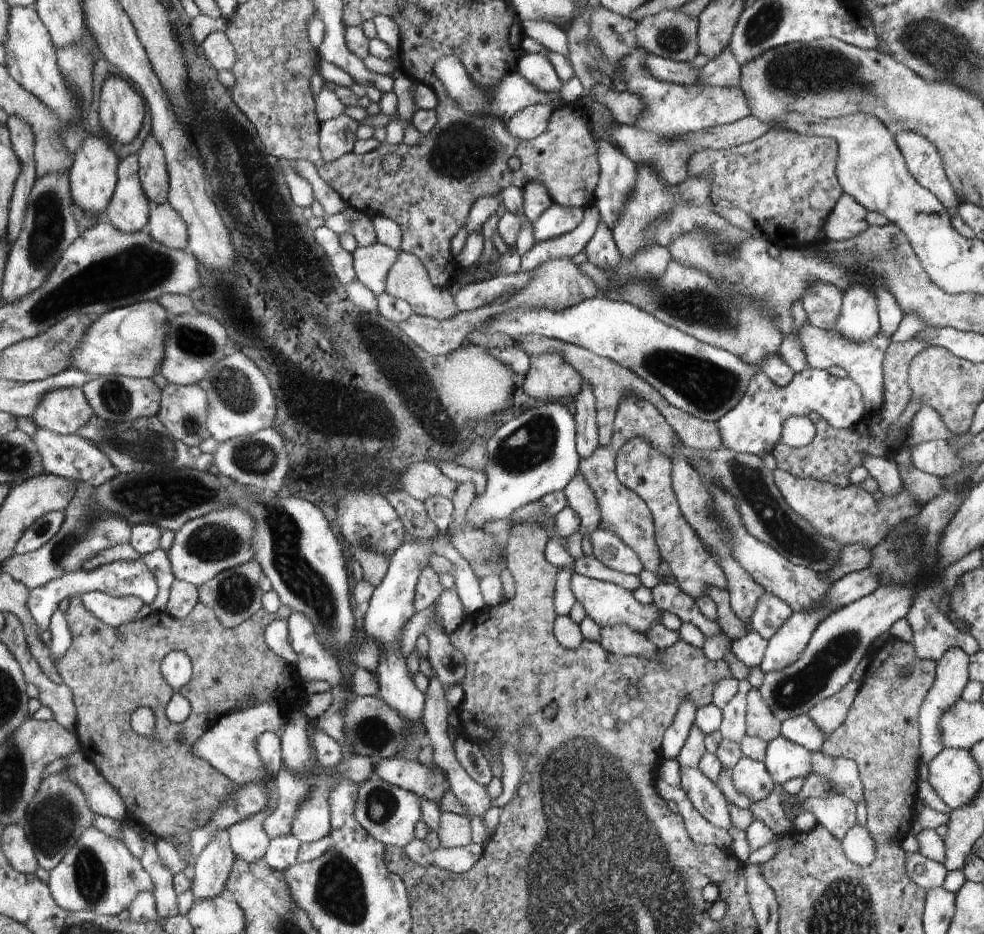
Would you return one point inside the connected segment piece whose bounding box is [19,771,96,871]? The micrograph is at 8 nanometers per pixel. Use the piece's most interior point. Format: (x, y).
(57, 815)

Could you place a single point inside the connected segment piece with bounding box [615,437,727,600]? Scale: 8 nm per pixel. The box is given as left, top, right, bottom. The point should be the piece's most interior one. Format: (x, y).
(640, 467)

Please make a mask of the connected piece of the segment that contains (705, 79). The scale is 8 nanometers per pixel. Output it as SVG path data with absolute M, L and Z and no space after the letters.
M729 46L716 59L701 68L699 84L706 87L741 89L741 68L729 52Z

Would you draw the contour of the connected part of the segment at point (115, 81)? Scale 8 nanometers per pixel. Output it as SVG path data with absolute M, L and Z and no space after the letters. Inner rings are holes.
M123 77L108 78L100 92L98 118L110 141L130 144L144 122L146 100Z

